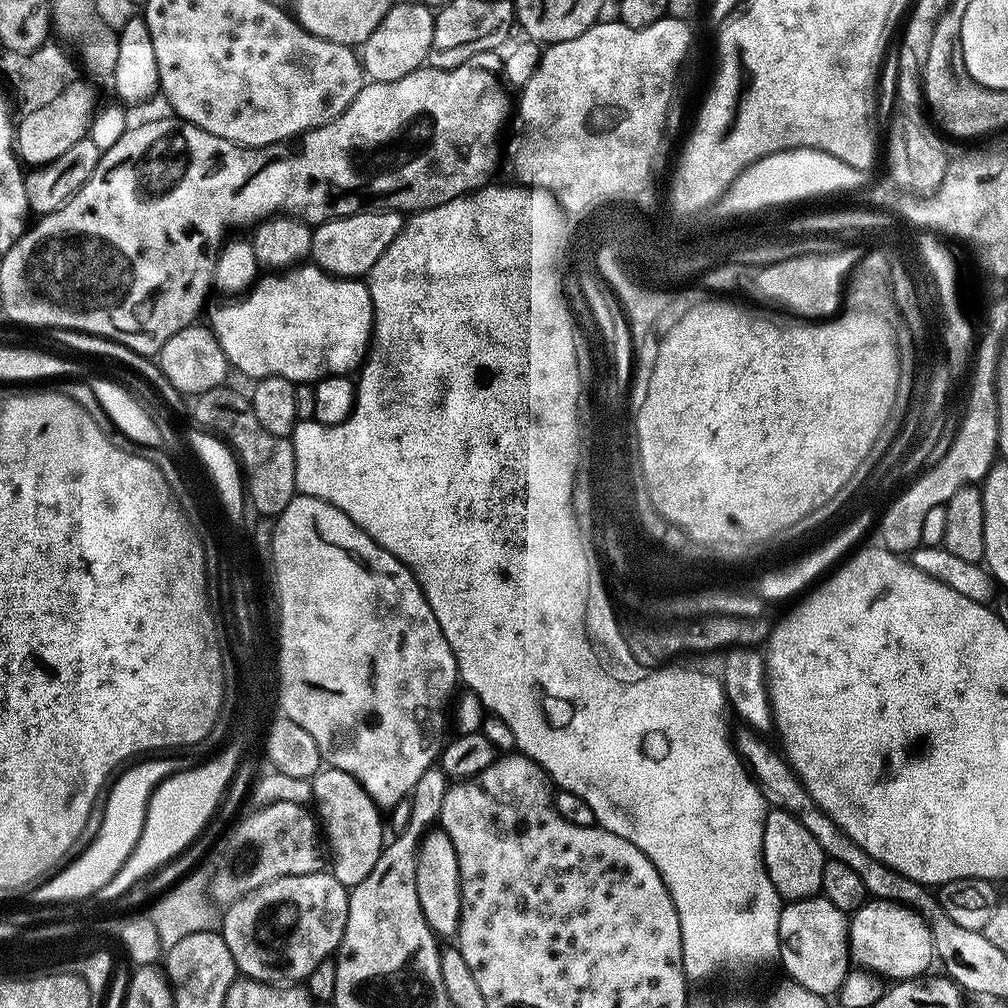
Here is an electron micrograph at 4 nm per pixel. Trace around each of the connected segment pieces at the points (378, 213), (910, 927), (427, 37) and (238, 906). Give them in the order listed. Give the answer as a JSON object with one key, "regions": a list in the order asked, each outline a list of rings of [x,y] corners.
{"regions":[[[[357,210],[351,216],[337,216],[324,224],[315,225],[312,233],[311,259],[315,267],[327,275],[337,278],[360,278],[369,272],[382,258],[382,250],[394,242],[400,229],[404,227],[405,217],[399,212],[383,210]]],[[[872,898],[851,913],[848,941],[851,959],[859,967],[874,971],[892,982],[923,977],[932,960],[934,964],[932,930],[929,924],[920,913],[894,900]]],[[[418,2],[412,4],[393,3],[392,9],[378,22],[374,34],[366,38],[362,45],[362,67],[364,75],[372,82],[395,82],[406,78],[406,74],[425,67],[428,51],[434,38],[433,9],[422,6]]],[[[321,870],[314,874],[298,874],[266,882],[245,896],[239,896],[222,912],[222,935],[230,954],[234,954],[236,971],[241,977],[262,980],[267,984],[296,986],[307,981],[318,962],[335,953],[346,930],[349,889],[332,876],[331,871]]]]}

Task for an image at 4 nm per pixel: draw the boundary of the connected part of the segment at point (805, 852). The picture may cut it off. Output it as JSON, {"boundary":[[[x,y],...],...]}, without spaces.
{"boundary":[[[779,810],[769,811],[764,820],[764,865],[781,901],[809,900],[811,896],[821,895],[825,863],[822,846],[818,846],[814,834],[798,818]]]}

